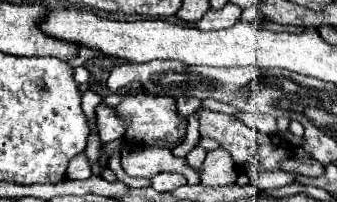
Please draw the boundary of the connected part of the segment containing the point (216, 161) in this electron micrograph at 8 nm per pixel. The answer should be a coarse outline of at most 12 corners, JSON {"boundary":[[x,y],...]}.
{"boundary":[[209,151],[203,185],[231,185],[237,169],[227,151]]}

